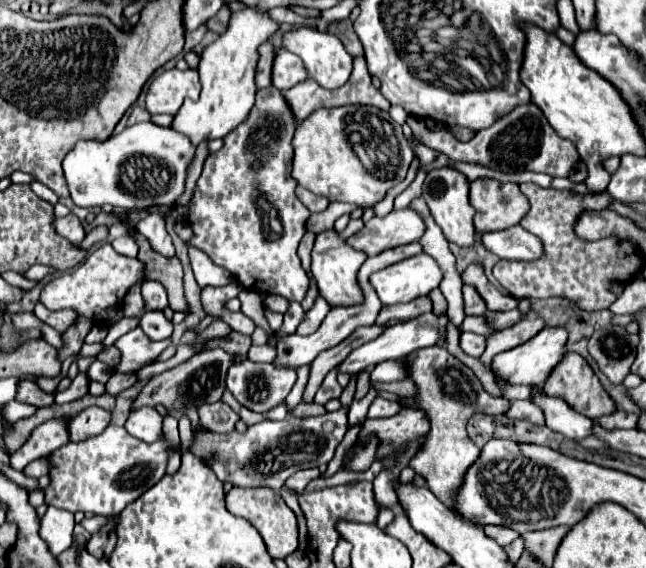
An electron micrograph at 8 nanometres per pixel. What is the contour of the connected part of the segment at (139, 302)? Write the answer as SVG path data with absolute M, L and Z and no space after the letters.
M134 284L134 286L128 290L128 296L124 298L124 304L122 304L124 316L140 316L140 314L142 314L144 300L142 300L142 294L140 294L140 286L142 286L142 284Z

